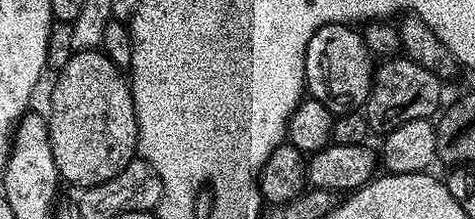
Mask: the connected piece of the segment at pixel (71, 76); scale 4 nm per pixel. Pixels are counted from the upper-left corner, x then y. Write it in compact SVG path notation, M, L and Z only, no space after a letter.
M94 49L77 50L71 56L73 58L61 68L48 98L48 136L50 152L54 152L54 164L61 179L65 183L73 182L79 188L87 188L110 180L127 162L133 161L136 154L136 117L129 79L122 76L107 54Z

